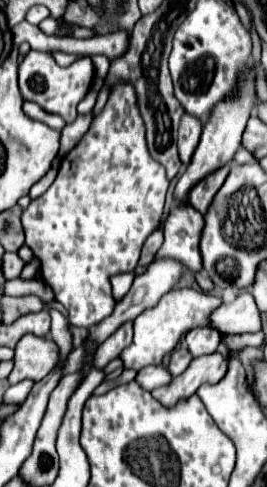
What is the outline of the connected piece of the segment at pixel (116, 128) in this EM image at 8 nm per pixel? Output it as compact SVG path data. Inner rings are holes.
M118 84L110 92L102 114L94 118L78 148L74 148L62 160L54 184L42 196L34 198L22 214L26 246L30 246L40 258L42 280L54 290L56 302L68 310L68 320L72 326L90 328L114 312L116 300L112 296L110 276L132 272L138 264L146 238L160 226L166 190L166 172L162 164L150 158L146 148L144 122L136 106L134 88L128 84Z

